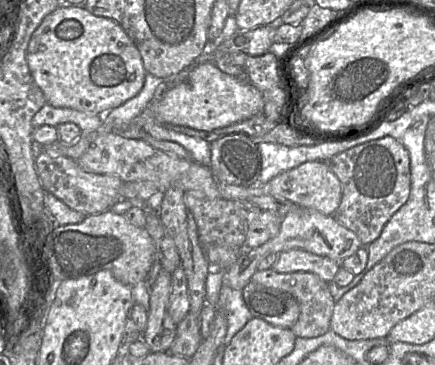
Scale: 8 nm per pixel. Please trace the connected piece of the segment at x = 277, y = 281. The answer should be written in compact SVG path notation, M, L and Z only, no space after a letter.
M273 269L256 271L252 282L262 286L283 291L292 295L298 302L300 313L297 322L291 327L296 337L314 338L327 333L333 314L335 300L330 291L330 283L310 272L278 273Z

